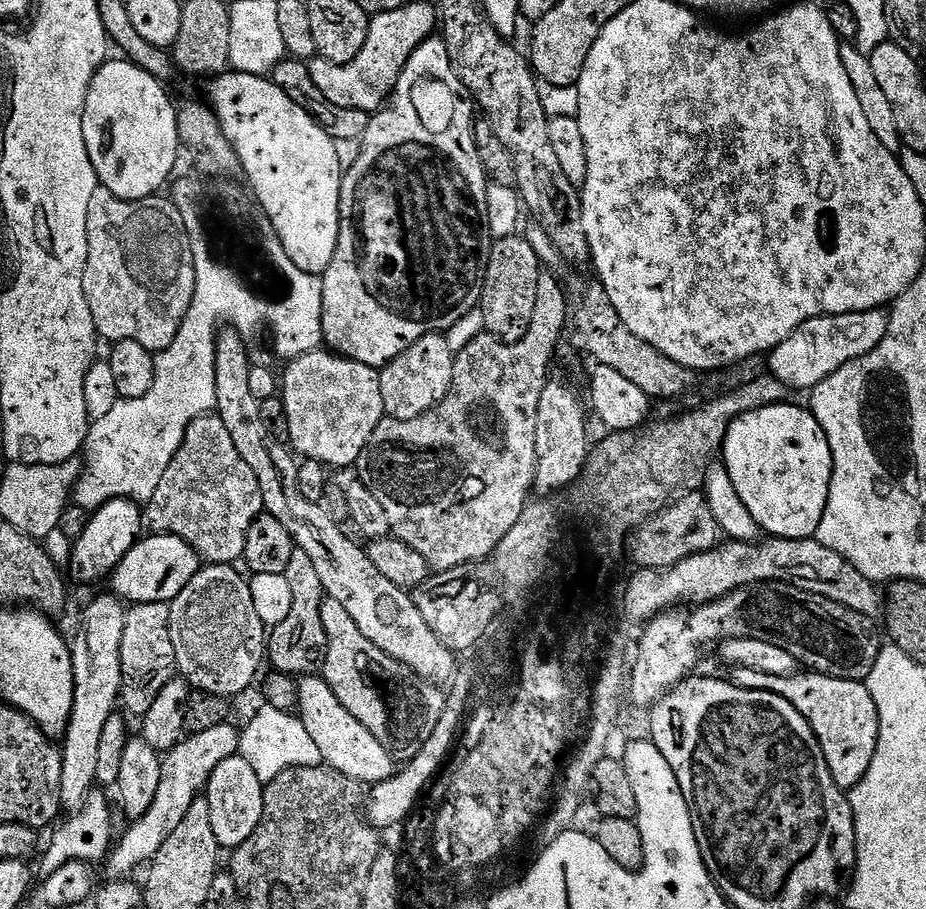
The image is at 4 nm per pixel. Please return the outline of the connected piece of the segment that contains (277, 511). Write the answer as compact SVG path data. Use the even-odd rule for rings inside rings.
M232 330L221 331L216 337L216 349L214 350L215 415L222 418L222 423L225 424L230 438L234 438L234 447L238 449L238 454L242 454L242 462L246 462L246 466L250 466L250 470L254 470L254 478L258 478L258 486L262 488L264 512L282 522L295 547L306 550L306 558L310 558L310 562L314 562L314 570L318 570L318 578L322 578L325 597L339 602L342 605L342 610L346 610L346 614L350 614L350 618L354 618L354 626L358 630L362 630L362 634L366 634L366 638L370 638L370 642L374 642L374 646L378 646L378 650L382 650L390 658L394 658L397 665L407 668L421 681L434 679L439 668L454 667L458 660L457 653L448 649L433 634L426 618L422 618L422 610L418 610L415 599L405 589L394 586L394 582L389 582L378 571L374 562L370 562L367 551L363 547L359 548L340 529L339 522L324 509L323 503L311 501L301 493L298 486L300 465L297 458L295 459L288 453L289 445L278 442L265 429L265 424L262 422L259 409L261 400L254 398L254 393L250 390L250 370L254 360L253 357L248 357L248 348L243 343L247 344Z

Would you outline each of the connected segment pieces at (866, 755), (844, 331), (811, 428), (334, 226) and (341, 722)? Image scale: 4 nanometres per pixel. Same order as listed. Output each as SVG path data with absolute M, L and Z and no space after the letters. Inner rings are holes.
M732 668L730 679L739 688L773 692L786 698L786 702L790 702L790 706L794 706L794 710L798 710L798 714L806 718L810 730L814 730L822 754L826 758L826 766L836 785L841 790L851 790L858 786L858 782L862 782L866 770L870 770L870 762L874 762L874 750L878 750L880 733L878 706L874 706L874 698L870 698L867 683L822 676L811 670L778 678L761 674L759 670L745 668Z
M875 308L869 312L847 312L837 316L819 316L807 320L798 330L794 330L767 357L767 371L782 382L789 390L817 388L830 374L834 374L846 362L854 362L878 346L886 336L888 312Z
M791 402L768 405L762 409L756 409L750 413L744 413L729 426L722 447L722 463L724 469L730 474L730 482L734 482L734 490L738 492L738 498L742 498L742 506L750 512L750 518L758 522L761 533L778 540L811 540L816 535L818 526L822 522L822 514L826 510L826 502L830 494L830 482L832 481L832 455L830 454L830 442L826 442L826 434L822 426L818 426L818 418L807 407L799 408Z
M229 70L221 72L209 84L212 85L208 88L207 103L210 105L212 111L215 112L218 122L230 142L230 146L234 146L234 150L246 170L247 184L254 186L256 203L261 209L264 207L264 212L268 215L269 222L272 223L270 225L271 231L278 234L278 238L282 242L282 246L286 250L290 262L294 262L294 266L298 266L298 270L302 270L311 276L323 277L324 272L334 258L334 250L338 246L338 234L340 233L340 182L342 179L342 170L338 166L338 154L334 150L334 140L330 138L330 134L326 134L324 127L309 112L302 110L302 106L298 106L298 102L294 102L294 98L282 94L282 90L278 90L278 86L270 78Z
M313 674L303 677L299 681L300 686L300 720L310 733L310 738L314 738L315 744L320 751L320 758L328 767L346 774L350 778L359 780L365 786L371 786L390 778L398 770L397 761L391 752L384 747L384 744L330 690L330 686L324 680L323 675Z

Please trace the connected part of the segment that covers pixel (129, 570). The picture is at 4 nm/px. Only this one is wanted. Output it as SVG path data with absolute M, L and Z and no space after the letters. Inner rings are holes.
M148 534L137 540L126 558L118 562L110 577L110 588L120 600L129 605L171 605L172 600L178 598L182 590L186 590L190 578L194 578L194 574L198 574L201 567L200 555L189 544L182 542L182 538Z

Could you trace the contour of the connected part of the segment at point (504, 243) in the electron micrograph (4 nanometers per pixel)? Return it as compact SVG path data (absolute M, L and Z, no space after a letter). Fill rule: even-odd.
M515 234L497 238L489 245L488 266L478 305L482 310L485 331L499 337L505 344L520 341L528 333L541 274L542 265L527 237Z

